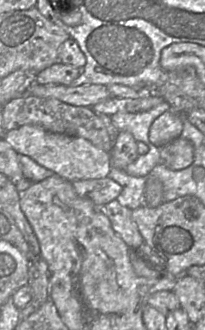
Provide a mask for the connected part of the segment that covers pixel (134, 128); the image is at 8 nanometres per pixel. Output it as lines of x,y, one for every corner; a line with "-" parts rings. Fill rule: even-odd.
164,101
144,112
116,113
111,116
110,121
118,131
129,132
136,141
144,141
149,149
149,147
154,147
148,138
150,126
157,117
168,110
170,110
170,105

